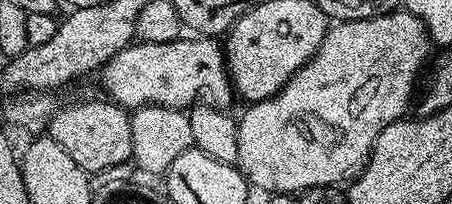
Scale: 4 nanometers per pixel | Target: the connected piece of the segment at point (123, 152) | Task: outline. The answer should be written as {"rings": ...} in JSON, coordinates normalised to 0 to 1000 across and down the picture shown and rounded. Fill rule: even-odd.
{"rings":[[[239,485],[226,495],[179,495],[173,515],[128,529],[111,578],[104,667],[122,681],[175,819],[208,858],[257,809],[274,809],[294,765],[290,721],[290,603],[285,554],[259,500]]]}

